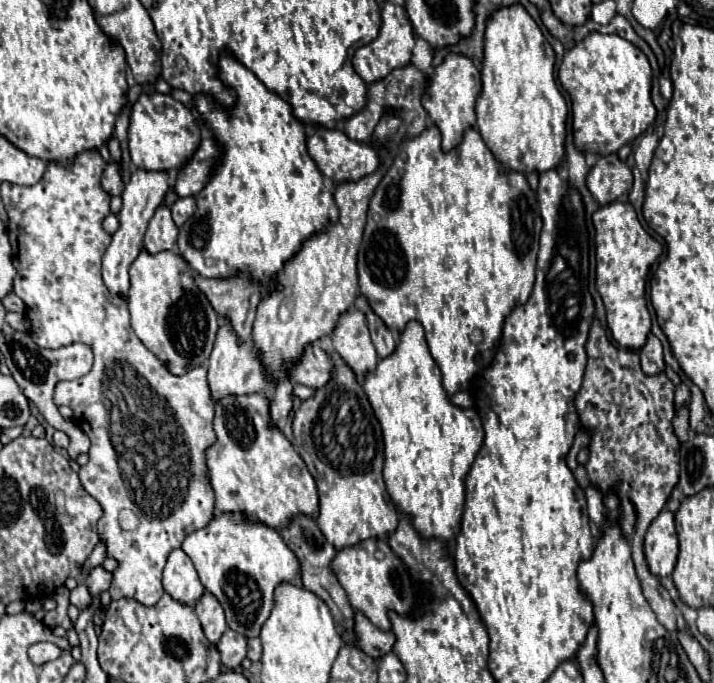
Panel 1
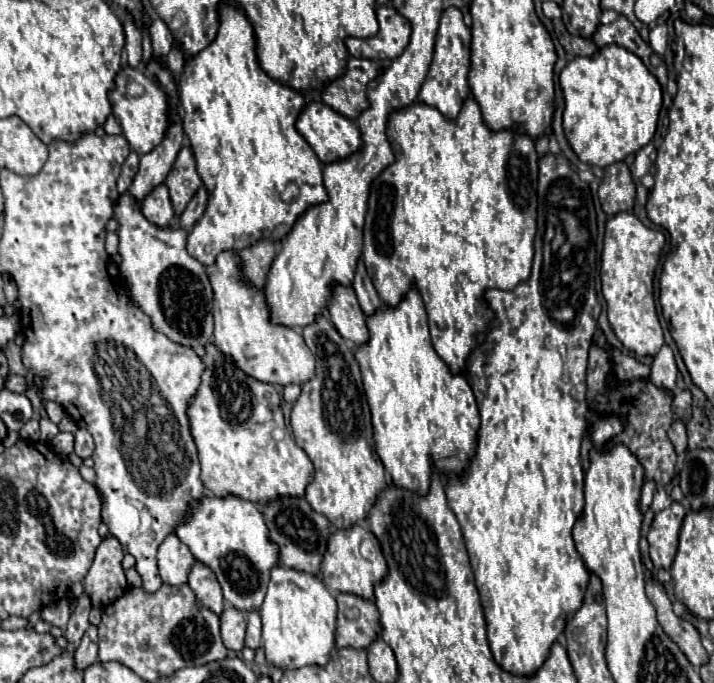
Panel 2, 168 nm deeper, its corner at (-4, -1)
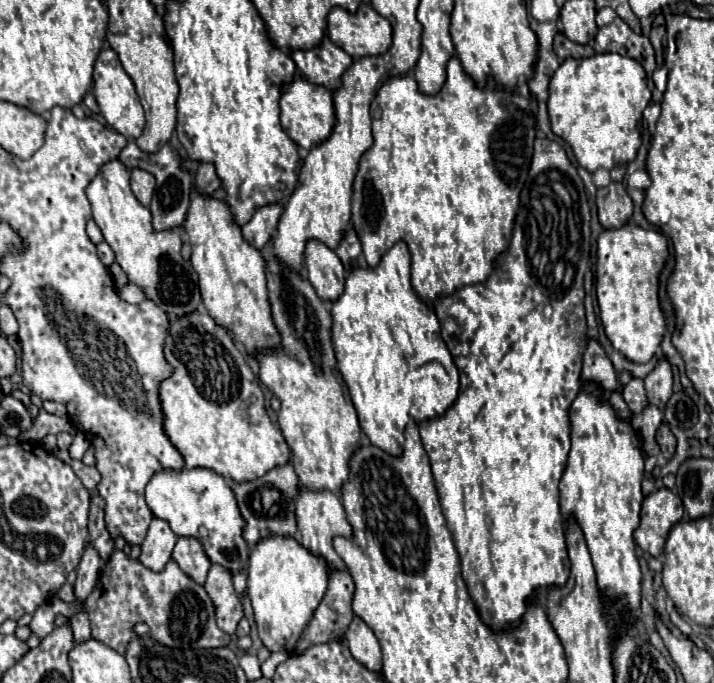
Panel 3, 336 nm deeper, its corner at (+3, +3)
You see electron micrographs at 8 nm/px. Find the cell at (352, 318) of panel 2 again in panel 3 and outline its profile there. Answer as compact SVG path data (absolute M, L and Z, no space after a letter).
M308 240L304 248L304 268L306 278L318 292L322 300L336 300L344 292L346 270L332 248L320 240Z

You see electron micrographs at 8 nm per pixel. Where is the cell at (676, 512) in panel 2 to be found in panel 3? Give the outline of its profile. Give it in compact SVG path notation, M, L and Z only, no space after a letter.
M658 488L648 494L640 510L640 526L634 530L636 544L650 556L660 556L668 532L684 516L682 500L668 488Z

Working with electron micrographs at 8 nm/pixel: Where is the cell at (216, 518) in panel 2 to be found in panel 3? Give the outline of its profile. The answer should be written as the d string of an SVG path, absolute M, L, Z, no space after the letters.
M164 468L156 472L146 486L146 504L156 518L170 524L172 532L178 536L196 536L210 560L224 564L228 570L238 572L248 566L248 546L242 538L244 518L236 508L236 498L232 488L224 482L220 474L208 468Z

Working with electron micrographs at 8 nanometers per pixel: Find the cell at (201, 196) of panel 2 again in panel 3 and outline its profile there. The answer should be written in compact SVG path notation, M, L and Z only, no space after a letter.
M200 162L200 164L198 164L194 182L196 182L196 188L198 188L200 192L204 192L204 194L212 194L212 192L216 192L216 190L222 186L222 180L218 178L216 168L214 168L214 164L210 164L210 162Z

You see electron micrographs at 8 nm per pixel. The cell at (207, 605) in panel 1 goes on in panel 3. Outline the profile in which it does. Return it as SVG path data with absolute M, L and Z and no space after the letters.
M178 536L172 558L180 564L180 568L192 576L198 584L204 584L204 576L208 574L210 560L200 544L198 538L188 538L188 536Z

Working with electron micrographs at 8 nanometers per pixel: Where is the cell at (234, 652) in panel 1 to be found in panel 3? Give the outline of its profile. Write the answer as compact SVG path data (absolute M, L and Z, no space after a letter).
M212 562L208 576L206 576L206 582L204 582L204 588L216 606L218 626L224 632L234 634L244 612L242 612L242 602L240 602L234 586L232 586L232 574L228 572L228 568Z

